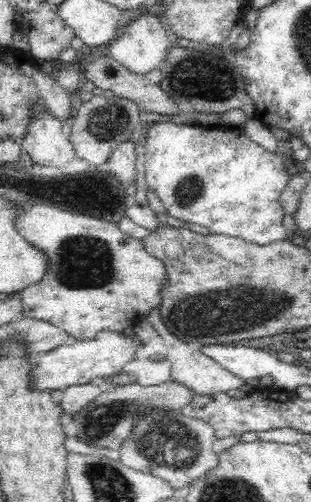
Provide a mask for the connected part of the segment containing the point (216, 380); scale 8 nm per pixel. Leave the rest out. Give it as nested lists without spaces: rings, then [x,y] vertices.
[[[152,310],[144,316],[154,330],[163,338],[168,348],[167,361],[171,363],[171,381],[186,386],[193,395],[198,396],[214,396],[214,394],[226,394],[230,390],[237,389],[245,384],[243,379],[237,378],[232,372],[225,370],[217,364],[212,358],[201,354],[199,350],[195,350],[186,342],[182,342],[176,335],[168,331],[168,328],[162,323],[158,310]]]

